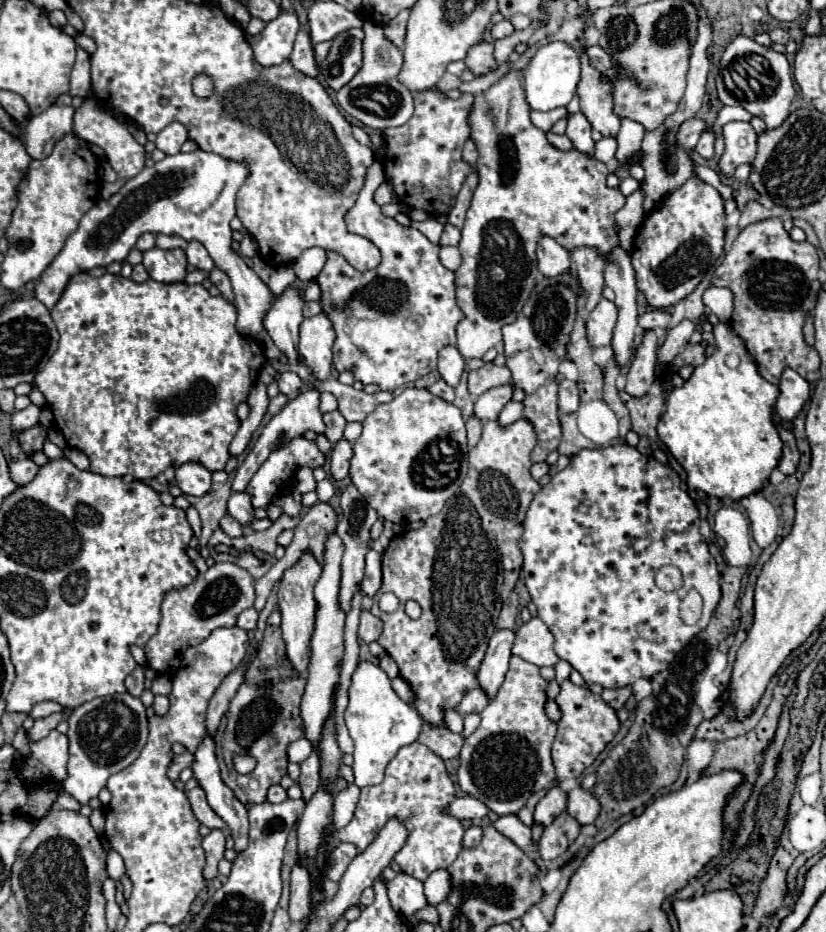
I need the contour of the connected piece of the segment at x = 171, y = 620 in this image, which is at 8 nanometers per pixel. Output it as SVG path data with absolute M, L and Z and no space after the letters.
M214 563L188 587L166 593L162 601L162 621L158 633L146 643L146 665L160 675L174 675L188 647L202 643L218 627L234 627L240 611L254 603L254 579L236 563Z

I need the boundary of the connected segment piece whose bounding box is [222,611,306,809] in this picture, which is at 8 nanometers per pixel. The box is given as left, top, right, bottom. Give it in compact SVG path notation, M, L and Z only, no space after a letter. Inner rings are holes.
M274 611L268 617L268 625L264 631L264 637L260 641L260 649L256 659L250 663L246 671L246 679L240 685L238 693L230 701L230 709L226 713L226 729L222 739L222 755L226 759L228 771L232 775L224 775L224 779L232 785L228 785L236 797L250 809L256 803L266 801L266 791L270 785L280 783L280 779L286 775L288 755L286 747L300 739L302 729L302 717L300 717L300 699L306 685L306 673L300 677L294 677L292 665L286 657L286 647L282 641L282 629L280 629L280 613ZM238 751L248 751L256 757L258 765L250 775L236 775L232 767L232 757Z

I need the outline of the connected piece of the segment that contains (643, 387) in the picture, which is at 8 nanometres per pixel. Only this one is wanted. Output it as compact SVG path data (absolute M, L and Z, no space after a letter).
M646 331L646 337L642 345L636 349L630 371L628 371L628 383L626 393L632 397L644 397L650 393L652 383L656 381L656 335L654 331Z

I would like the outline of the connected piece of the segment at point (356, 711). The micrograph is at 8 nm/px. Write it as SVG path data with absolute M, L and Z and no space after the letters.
M360 661L350 685L350 703L346 707L346 725L350 731L350 737L354 741L354 775L356 785L378 785L384 779L386 765L396 757L398 749L404 745L410 745L418 739L422 731L422 717L416 713L412 705L402 701L392 685L388 675L370 661Z

